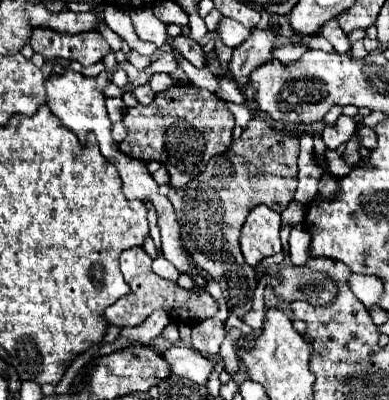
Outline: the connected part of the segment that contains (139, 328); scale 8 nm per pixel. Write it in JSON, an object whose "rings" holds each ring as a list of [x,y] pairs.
{"rings":[[[155,311],[149,319],[145,319],[145,323],[135,325],[135,327],[125,327],[121,331],[121,335],[131,341],[139,341],[143,345],[149,345],[155,337],[159,337],[163,333],[163,329],[169,323],[173,323],[173,317],[167,311]]]}

